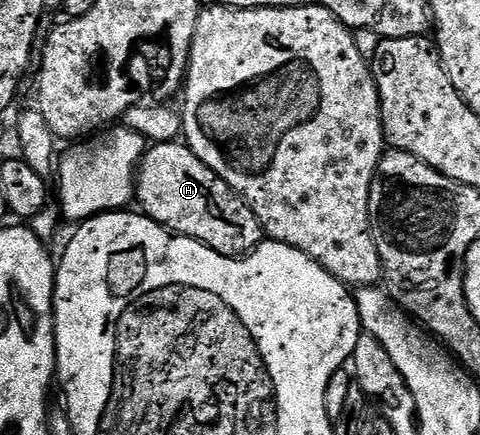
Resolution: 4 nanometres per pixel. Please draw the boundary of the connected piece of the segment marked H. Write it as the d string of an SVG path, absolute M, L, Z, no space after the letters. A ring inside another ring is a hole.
M184 141L158 142L150 145L137 167L137 181L135 183L135 198L145 217L159 223L166 230L182 237L202 242L207 248L219 252L228 258L239 258L250 254L263 241L261 222L251 212L251 208L237 195L229 185L222 180Z

